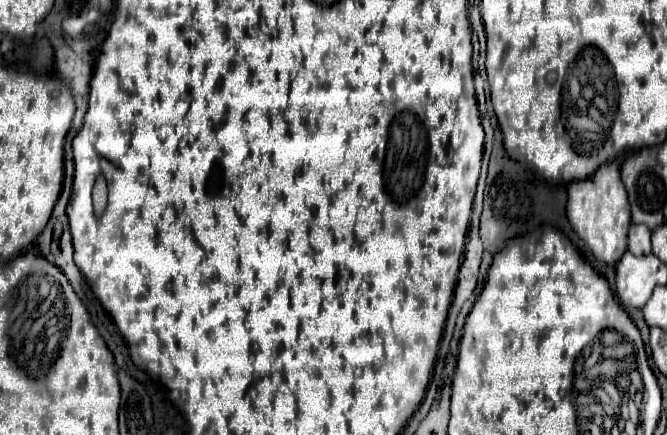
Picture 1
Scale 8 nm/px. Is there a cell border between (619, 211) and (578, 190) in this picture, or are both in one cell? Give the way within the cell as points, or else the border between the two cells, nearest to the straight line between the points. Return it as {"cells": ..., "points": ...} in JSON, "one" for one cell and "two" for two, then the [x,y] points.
{"cells":"one","points":[[599,202]]}

